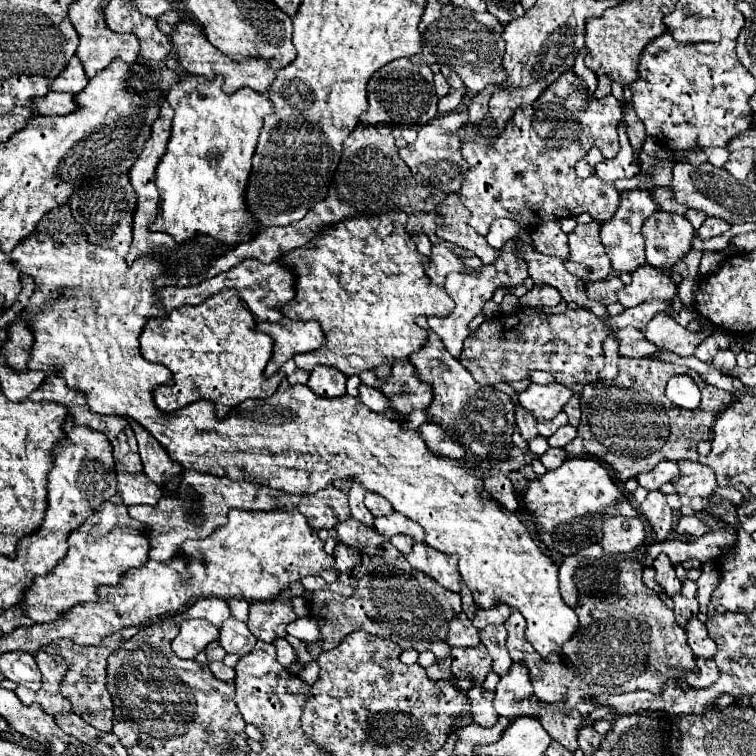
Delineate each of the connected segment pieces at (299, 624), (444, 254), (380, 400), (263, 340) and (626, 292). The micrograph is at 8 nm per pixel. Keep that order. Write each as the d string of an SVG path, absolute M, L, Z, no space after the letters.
M305 616L305 618L299 618L299 620L291 622L287 626L287 634L299 638L301 642L306 642L308 644L308 651L314 659L322 652L319 626L317 626L317 620L313 620L311 616Z
M433 246L429 262L425 264L425 272L431 282L443 286L449 272L469 272L469 268L447 246Z
M365 384L359 386L359 398L361 398L363 404L367 404L371 410L379 414L384 414L387 410L392 409L381 391L369 388Z
M221 290L199 306L175 308L163 320L149 320L139 342L145 360L159 362L173 374L172 381L153 392L161 412L175 412L197 400L209 400L217 408L217 418L225 418L247 398L269 398L275 392L273 381L278 389L285 376L283 372L268 378L271 380L263 376L273 350L273 338L255 330L255 318L241 304L235 290Z
M641 266L631 274L633 282L629 286L623 286L619 294L619 302L623 308L637 306L645 300L651 298L661 298L661 300L673 300L677 294L677 286L671 280L671 276L663 270L657 270L653 266Z

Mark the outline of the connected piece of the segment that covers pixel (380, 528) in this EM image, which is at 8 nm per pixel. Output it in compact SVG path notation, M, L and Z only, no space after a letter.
M395 512L389 516L383 516L383 518L375 518L375 530L385 538L391 538L395 534L405 534L405 536L415 538L415 542L419 542L419 544L425 538L423 528L417 522L411 522L409 518L395 514Z

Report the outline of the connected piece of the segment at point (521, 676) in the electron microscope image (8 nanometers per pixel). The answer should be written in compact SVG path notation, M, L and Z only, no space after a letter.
M513 662L509 672L505 676L501 676L497 688L495 688L495 700L499 702L497 704L497 712L501 716L513 716L517 712L529 712L531 706L529 706L529 696L533 694L533 684L529 680L529 670L527 666L521 666L521 662Z

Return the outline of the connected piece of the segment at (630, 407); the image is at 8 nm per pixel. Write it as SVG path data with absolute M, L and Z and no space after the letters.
M619 358L619 376L615 380L593 382L583 388L583 416L577 426L577 438L565 446L565 452L569 456L595 456L607 462L615 470L619 482L627 482L641 472L649 472L663 460L697 460L697 444L701 440L709 440L713 422L727 406L731 406L733 396L707 384L703 378L697 378L703 392L701 406L695 410L683 410L671 404L665 396L667 380L681 372L697 378L697 374L691 374L693 370L675 364L651 358Z

